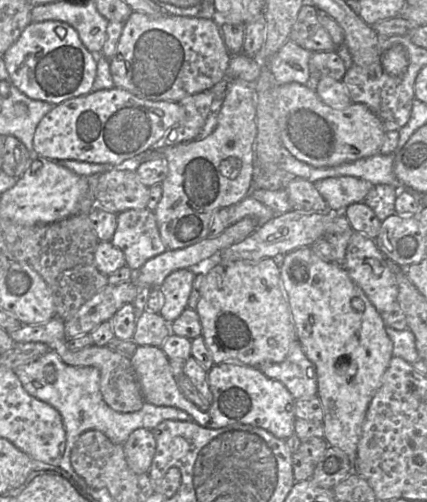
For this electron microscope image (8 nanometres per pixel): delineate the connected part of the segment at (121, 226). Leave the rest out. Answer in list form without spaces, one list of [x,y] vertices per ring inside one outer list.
[[[129,209],[117,214],[117,227],[110,242],[119,248],[125,256],[126,266],[139,269],[149,259],[165,252],[164,245],[156,222],[156,216],[151,209]]]

